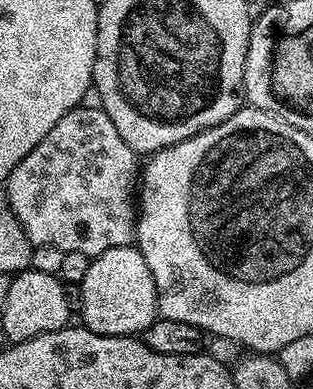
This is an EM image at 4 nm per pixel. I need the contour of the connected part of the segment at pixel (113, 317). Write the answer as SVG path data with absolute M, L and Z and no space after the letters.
M127 245L114 247L110 251L102 251L102 255L91 258L86 275L78 283L80 289L80 317L83 328L107 337L130 337L143 334L157 319L156 288L150 275L150 267L146 267L146 259L139 248Z

